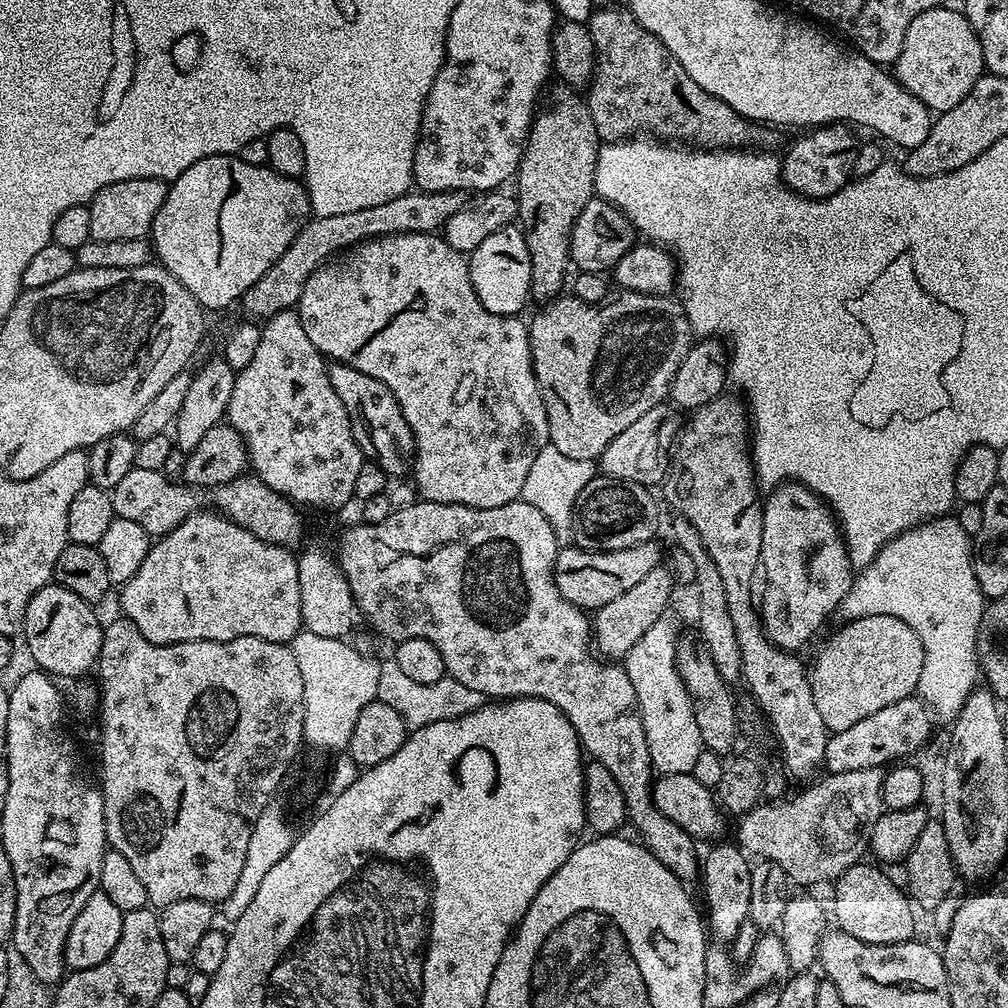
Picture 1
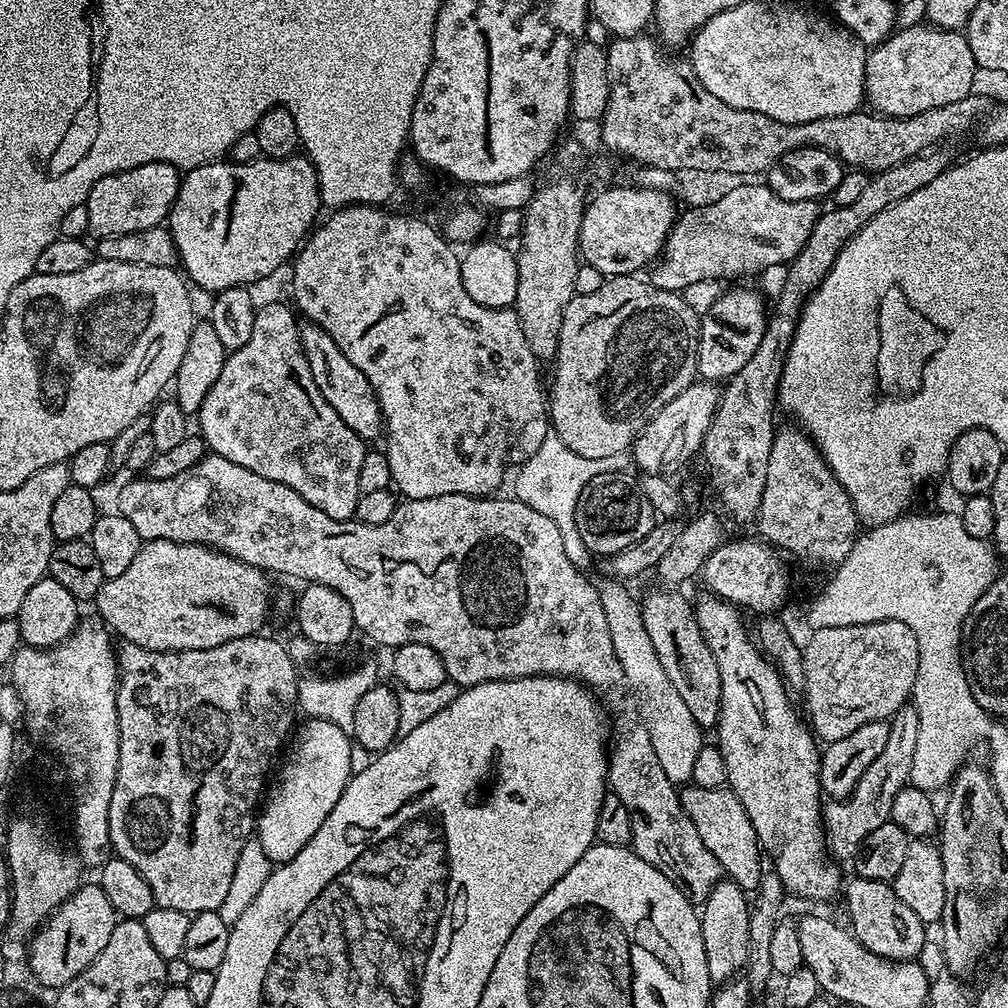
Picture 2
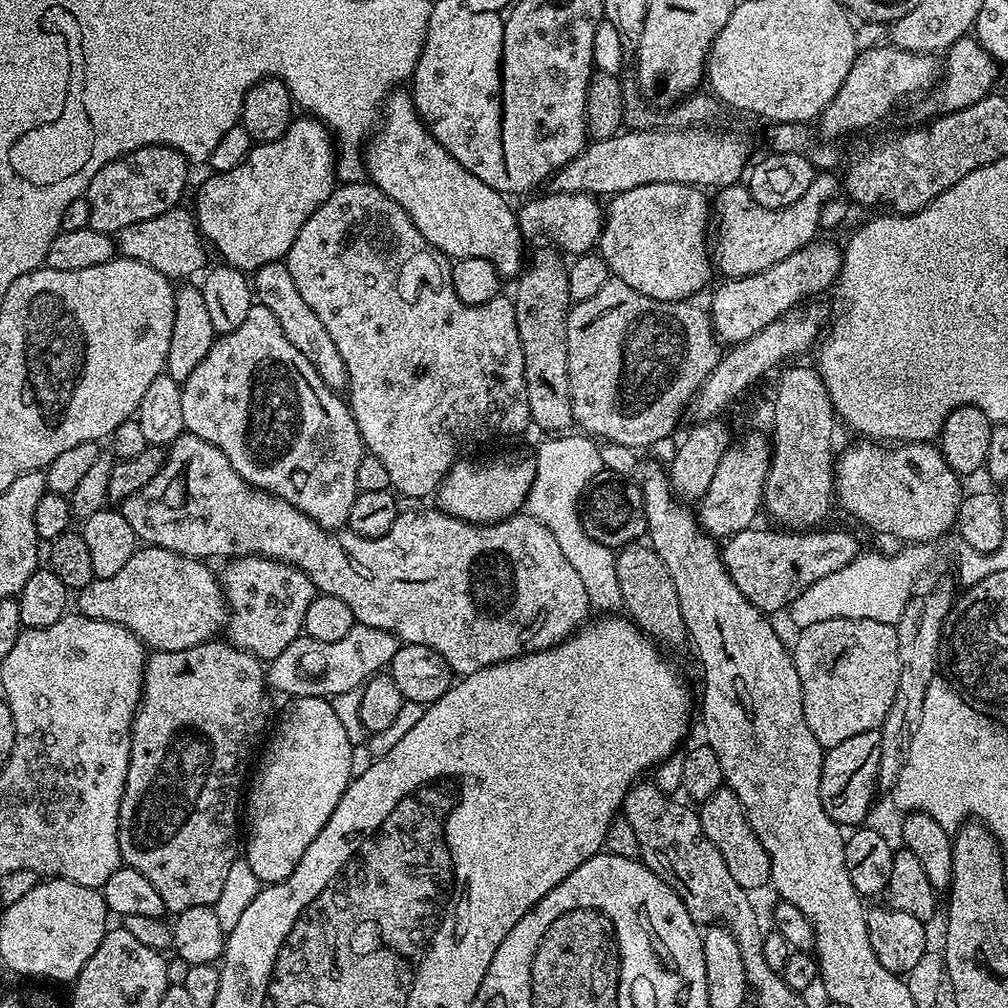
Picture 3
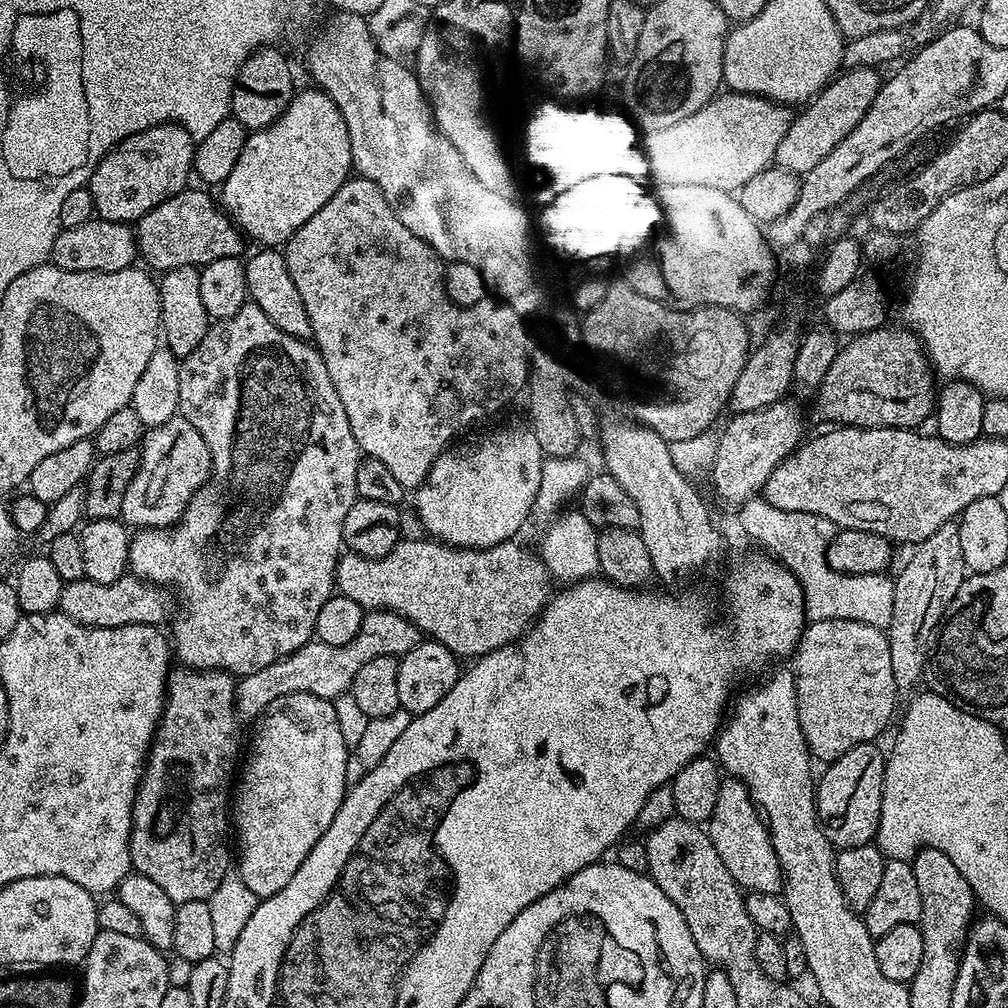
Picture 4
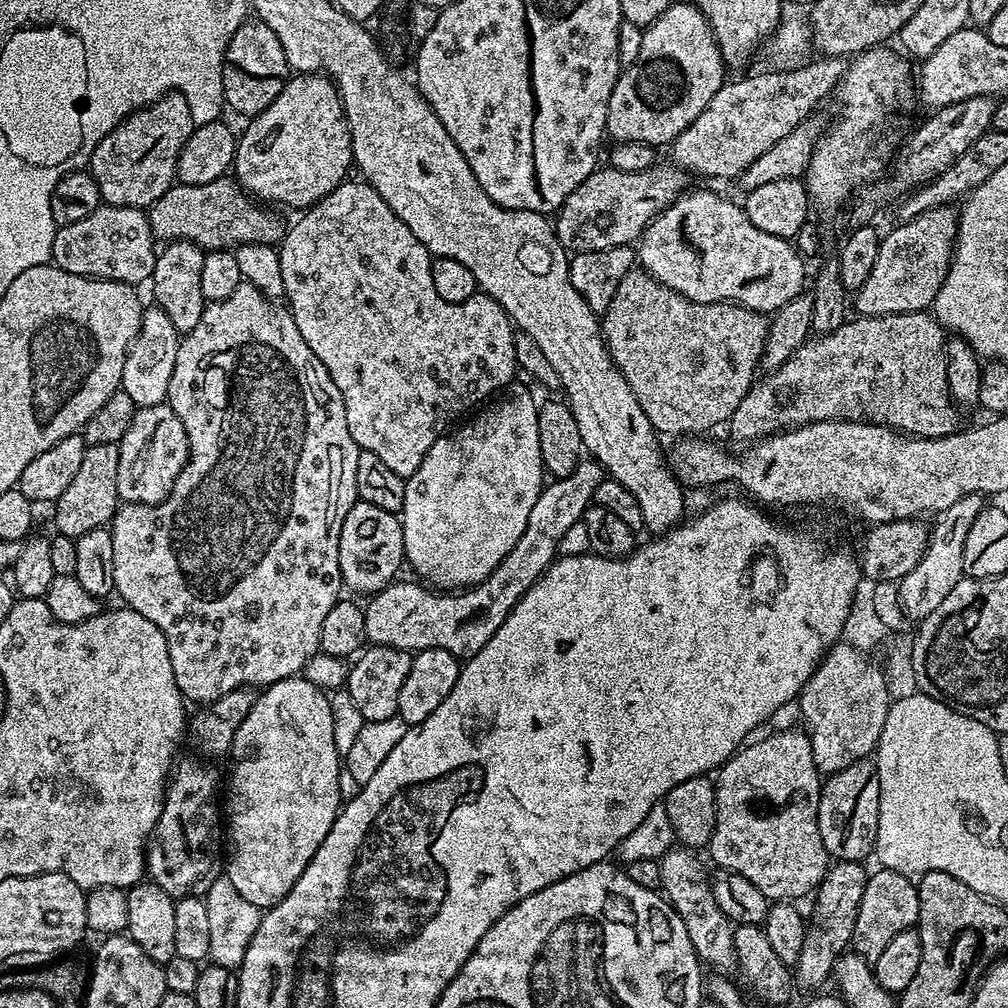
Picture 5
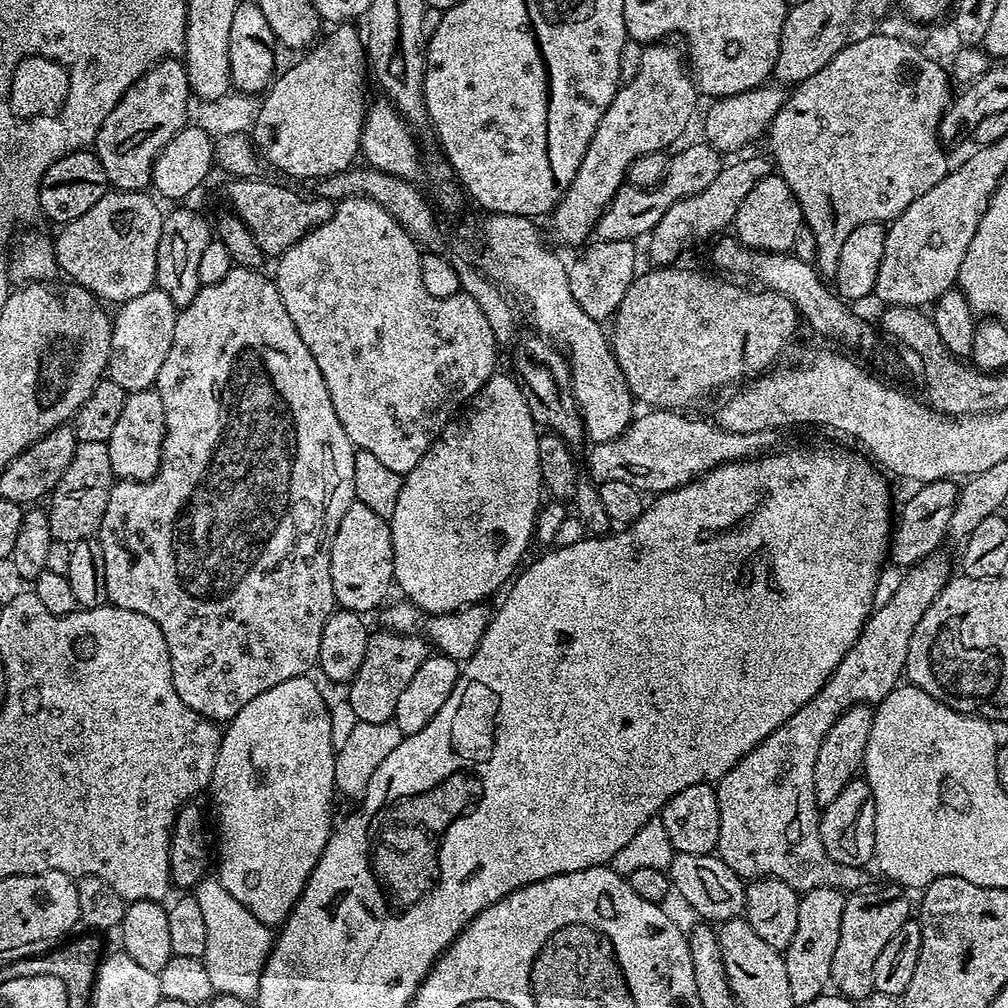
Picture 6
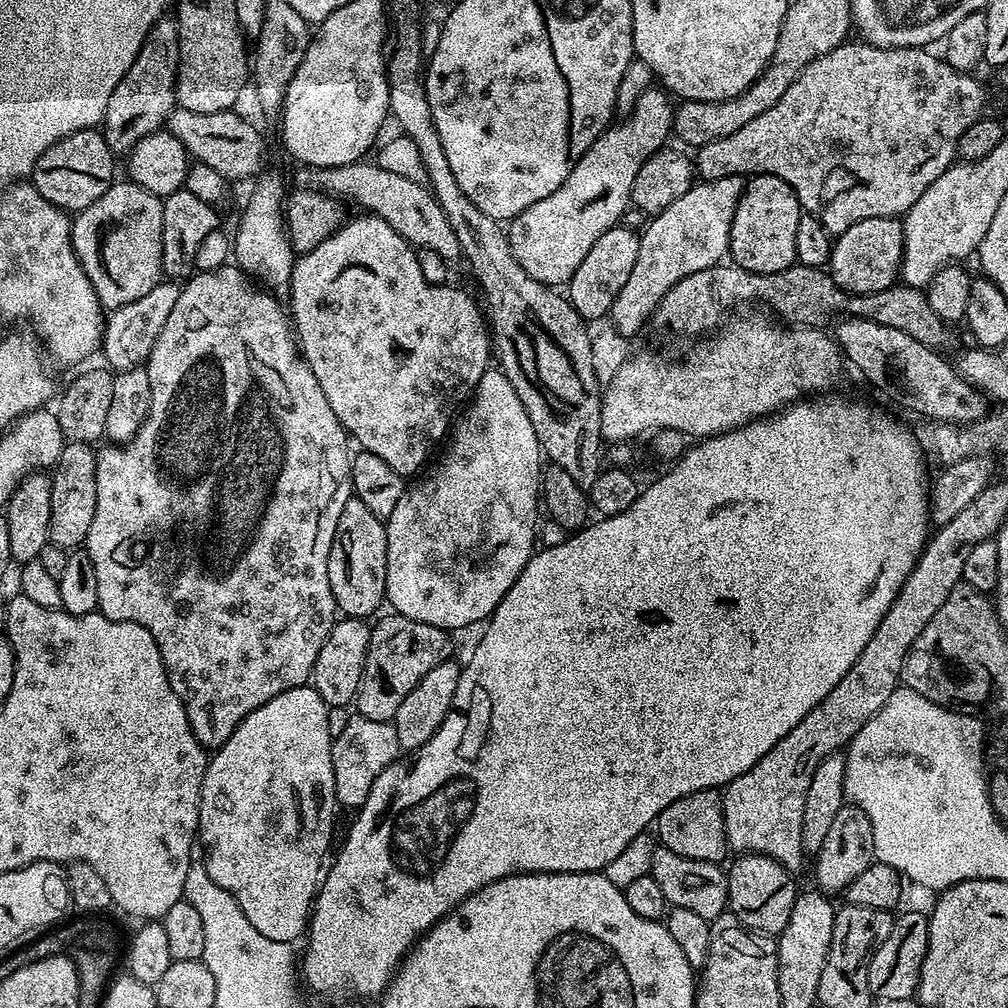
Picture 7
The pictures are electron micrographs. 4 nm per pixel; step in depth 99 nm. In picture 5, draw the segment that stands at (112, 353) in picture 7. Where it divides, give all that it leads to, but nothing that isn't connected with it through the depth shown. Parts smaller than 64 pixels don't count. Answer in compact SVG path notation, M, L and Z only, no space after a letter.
M155 306L145 309L139 332L128 348L126 362L123 363L121 382L121 391L130 395L137 407L145 408L165 403L181 339L181 333L162 309Z

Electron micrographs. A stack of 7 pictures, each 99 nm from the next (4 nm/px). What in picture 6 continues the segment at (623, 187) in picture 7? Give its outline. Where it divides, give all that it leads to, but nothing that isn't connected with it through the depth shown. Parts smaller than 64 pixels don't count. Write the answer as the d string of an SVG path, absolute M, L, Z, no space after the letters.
M672 42L647 45L642 54L642 67L638 70L638 74L623 81L617 88L610 106L606 106L606 114L602 114L602 122L598 122L598 130L594 130L594 138L590 138L590 146L586 146L586 154L570 186L550 213L552 228L562 243L583 245L593 235L596 223L600 221L600 215L606 210L616 191L624 187L628 167L638 158L642 158L642 154L671 149L671 144L687 130L688 123L696 112L696 96L698 97L696 81L686 63L685 53L681 49L679 52Z

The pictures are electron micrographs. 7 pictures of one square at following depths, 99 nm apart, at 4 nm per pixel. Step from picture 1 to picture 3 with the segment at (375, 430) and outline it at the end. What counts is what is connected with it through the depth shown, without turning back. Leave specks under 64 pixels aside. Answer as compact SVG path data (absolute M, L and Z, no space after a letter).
M275 260L257 268L250 283L255 303L266 306L266 310L270 310L274 318L278 318L282 334L286 334L287 340L308 359L310 366L318 370L318 378L322 378L322 382L326 382L326 386L333 392L343 393L348 387L348 371L346 364L342 362L342 354L338 354L338 346L334 346L330 334L326 334L326 326L322 326L318 314L314 314L314 310L310 310L309 304L302 298L294 278L290 278L287 263Z

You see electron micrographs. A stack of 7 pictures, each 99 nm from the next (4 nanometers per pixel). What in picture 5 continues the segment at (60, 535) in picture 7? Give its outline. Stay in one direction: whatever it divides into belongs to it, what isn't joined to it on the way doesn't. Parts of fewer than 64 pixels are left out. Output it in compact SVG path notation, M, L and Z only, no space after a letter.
M89 444L84 449L82 463L70 486L54 501L56 508L56 529L62 536L78 537L90 530L98 530L111 525L112 516L121 503L118 494L118 458L119 444Z

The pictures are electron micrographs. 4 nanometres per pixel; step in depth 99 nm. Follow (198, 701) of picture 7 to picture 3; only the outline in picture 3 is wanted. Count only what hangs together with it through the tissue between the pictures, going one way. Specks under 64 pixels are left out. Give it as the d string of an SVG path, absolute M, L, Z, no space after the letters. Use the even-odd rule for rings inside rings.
M253 303L238 330L217 335L194 374L182 381L181 402L185 429L217 444L247 484L290 502L323 528L340 530L347 525L350 506L358 494L358 462L366 454L352 409L318 378L318 370L282 334L278 318L266 306ZM238 556L225 564L219 578L230 613L227 643L254 654L261 662L271 662L303 633L306 610L318 594L316 587L301 568L266 556Z

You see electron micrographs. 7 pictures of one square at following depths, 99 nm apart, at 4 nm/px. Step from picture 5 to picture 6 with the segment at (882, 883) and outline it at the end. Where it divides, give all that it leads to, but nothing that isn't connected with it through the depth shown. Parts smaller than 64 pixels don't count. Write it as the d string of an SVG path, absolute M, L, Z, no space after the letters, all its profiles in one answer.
M872 891L853 892L845 899L842 910L842 934L838 934L838 946L834 949L834 962L830 962L831 983L834 988L836 984L835 991L839 995L847 996L848 999L857 1002L863 1002L868 995L873 995L874 962L878 958L878 954L882 954L886 942L890 942L890 938L894 938L894 934L898 934L898 930L902 930L902 926L910 918L906 897L883 896L880 892Z

